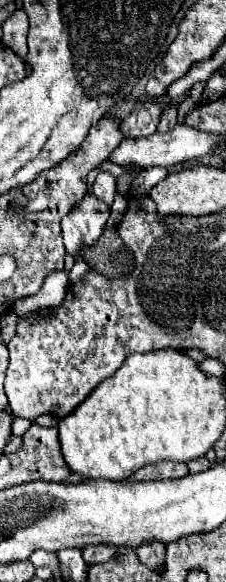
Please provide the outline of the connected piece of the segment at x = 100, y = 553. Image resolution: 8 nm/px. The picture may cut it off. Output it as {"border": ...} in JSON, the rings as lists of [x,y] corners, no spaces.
{"border":[[[95,545],[95,547],[85,547],[83,559],[87,563],[105,563],[115,557],[119,547],[107,547],[107,545]]]}

